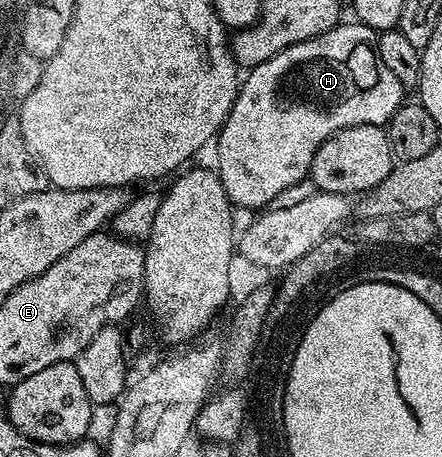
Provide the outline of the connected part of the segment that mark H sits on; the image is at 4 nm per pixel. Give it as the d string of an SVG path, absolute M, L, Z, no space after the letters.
M340 22L332 30L320 34L316 38L288 46L280 54L268 58L268 62L257 64L255 68L249 69L245 73L238 90L236 102L232 106L228 118L222 124L222 131L216 137L216 145L218 144L218 164L216 163L216 171L218 177L222 179L222 185L228 194L231 205L237 206L239 209L241 209L240 207L258 208L254 210L260 210L265 206L273 205L276 197L282 194L284 190L288 190L288 186L296 186L296 182L300 182L309 177L312 158L316 158L316 150L320 150L322 143L332 134L336 134L345 128L360 126L361 124L389 125L391 118L396 114L396 110L402 107L404 103L402 83L398 81L396 74L392 74L392 70L388 70L388 66L384 66L384 62L378 57L375 29L361 22L353 22L354 24L346 23Z

